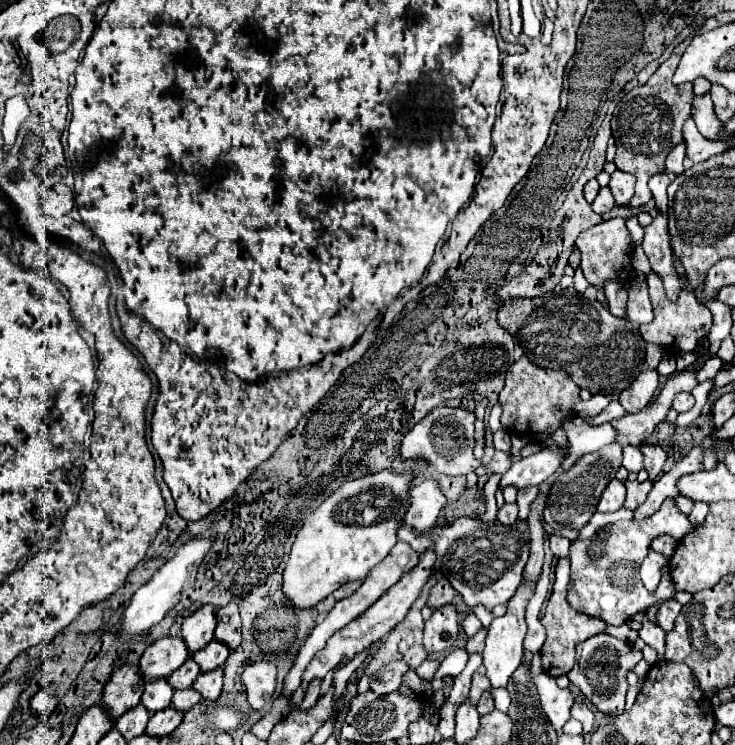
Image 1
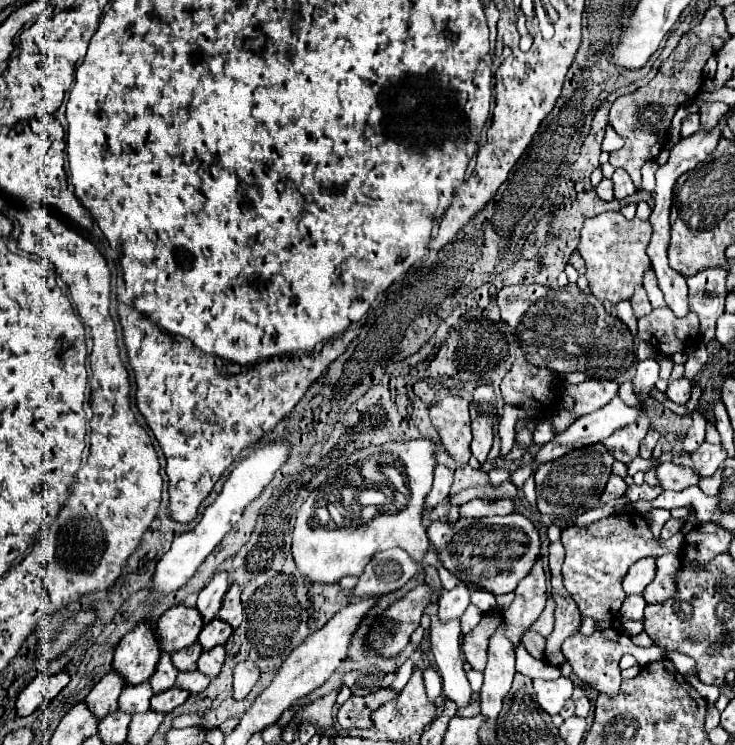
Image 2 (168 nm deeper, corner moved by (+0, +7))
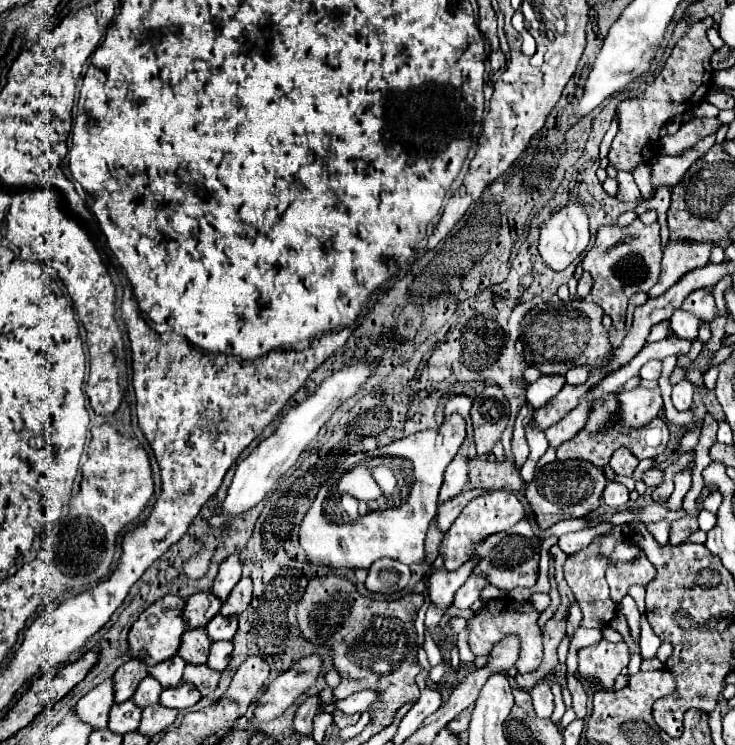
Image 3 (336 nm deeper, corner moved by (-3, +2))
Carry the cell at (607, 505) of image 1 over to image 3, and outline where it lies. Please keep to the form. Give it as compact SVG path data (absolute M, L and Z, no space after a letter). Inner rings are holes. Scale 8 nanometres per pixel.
M608 482L608 486L606 486L606 490L604 490L604 502L608 504L608 506L614 506L614 508L626 508L626 502L628 502L628 488L626 486L622 486L622 484L618 484L618 482Z

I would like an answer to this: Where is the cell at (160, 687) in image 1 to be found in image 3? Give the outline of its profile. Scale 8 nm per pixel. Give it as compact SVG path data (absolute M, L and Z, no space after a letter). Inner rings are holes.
M176 654L174 658L168 658L168 662L160 662L160 666L150 666L148 672L152 678L156 678L162 684L162 688L174 688L182 680L184 666L186 666L184 658Z

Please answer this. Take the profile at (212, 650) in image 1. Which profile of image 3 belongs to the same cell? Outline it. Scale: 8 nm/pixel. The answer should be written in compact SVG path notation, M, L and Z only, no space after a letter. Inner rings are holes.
M216 614L206 624L206 632L208 632L208 638L212 642L216 642L216 640L232 640L236 630L238 630L238 616L222 618L222 614Z

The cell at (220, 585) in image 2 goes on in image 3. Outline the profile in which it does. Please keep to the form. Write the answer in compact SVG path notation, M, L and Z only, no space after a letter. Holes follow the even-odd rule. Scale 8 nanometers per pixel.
M230 554L228 558L222 560L220 564L220 572L214 580L214 588L212 592L220 598L220 600L226 600L228 594L232 592L232 588L238 584L242 576L242 562L240 562L240 556L238 554Z

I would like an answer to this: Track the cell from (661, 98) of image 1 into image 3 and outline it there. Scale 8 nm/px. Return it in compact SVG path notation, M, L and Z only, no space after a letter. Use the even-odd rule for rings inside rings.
M704 18L700 22L694 22L686 36L674 46L672 54L664 62L662 72L654 78L650 86L642 92L642 100L628 98L618 104L618 116L620 116L620 130L612 142L610 148L610 164L614 164L618 170L632 172L640 162L648 162L658 152L660 142L660 128L672 120L676 114L692 112L708 94L712 88L712 68L710 68L710 56L714 54L714 48L710 46L706 38L706 30L714 24L712 18Z

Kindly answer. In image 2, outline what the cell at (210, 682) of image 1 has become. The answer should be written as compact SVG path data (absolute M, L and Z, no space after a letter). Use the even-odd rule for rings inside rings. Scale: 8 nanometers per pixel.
M219 645L207 653L203 653L197 661L197 669L207 675L209 679L215 679L221 673L221 665L225 661L225 649Z

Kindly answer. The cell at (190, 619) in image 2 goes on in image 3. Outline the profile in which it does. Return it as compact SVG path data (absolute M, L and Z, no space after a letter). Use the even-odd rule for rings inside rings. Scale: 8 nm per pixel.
M206 590L206 592L198 592L186 600L182 616L184 616L188 628L194 628L194 626L204 628L210 622L210 618L220 612L220 608L222 608L222 602L218 598L214 598L214 594L210 590Z

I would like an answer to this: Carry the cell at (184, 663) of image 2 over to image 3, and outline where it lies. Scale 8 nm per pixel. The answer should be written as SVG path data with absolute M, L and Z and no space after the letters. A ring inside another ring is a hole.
M192 628L186 630L182 636L182 644L178 654L188 662L188 664L204 664L208 658L210 650L210 638L204 628Z

